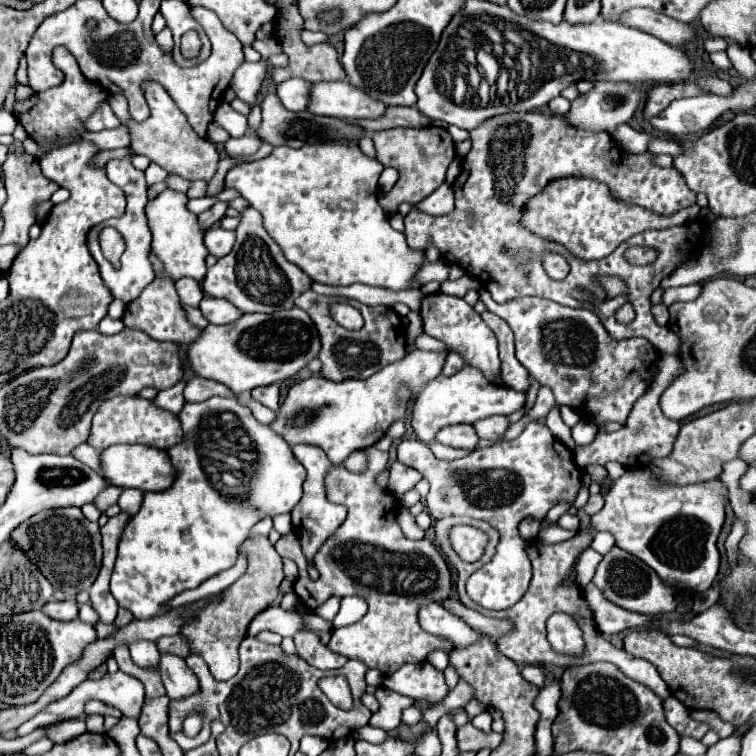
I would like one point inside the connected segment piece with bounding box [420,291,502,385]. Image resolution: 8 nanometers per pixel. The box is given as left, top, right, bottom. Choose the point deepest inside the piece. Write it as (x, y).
(451, 320)

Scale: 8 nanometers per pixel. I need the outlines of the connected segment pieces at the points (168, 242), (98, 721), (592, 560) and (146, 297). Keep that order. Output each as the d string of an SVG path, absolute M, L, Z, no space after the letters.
M166 189L156 199L148 201L146 215L152 231L152 251L162 261L160 277L170 277L174 281L182 277L192 277L196 281L202 281L206 275L204 259L208 255L208 249L202 243L204 233L198 229L196 215L188 211L186 203L188 199L182 193L172 189Z
M90 715L86 717L86 725L88 725L88 733L106 733L104 729L104 717L102 715Z
M588 547L588 549L580 555L580 559L578 559L578 563L576 563L576 573L578 573L576 581L578 581L578 585L584 587L586 583L592 581L594 569L598 567L600 561L602 561L602 555L600 555L598 551L594 551L592 547Z
M154 279L140 293L140 297L134 299L126 307L126 313L124 313L122 321L124 321L124 325L128 329L140 329L146 335L150 335L152 339L158 339L158 341L174 341L174 343L184 343L184 345L188 345L194 337L198 337L198 331L200 331L200 329L192 327L186 321L186 313L184 313L182 305L180 305L178 293L174 289L174 281L166 281L166 279Z

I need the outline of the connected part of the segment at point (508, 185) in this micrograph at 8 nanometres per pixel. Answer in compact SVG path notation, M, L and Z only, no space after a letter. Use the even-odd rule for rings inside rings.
M530 111L490 117L482 125L478 125L478 129L470 131L470 141L472 149L462 159L462 171L452 185L456 209L448 215L428 215L418 209L412 209L404 217L404 235L408 247L424 253L428 245L434 245L440 251L442 259L446 259L450 265L456 263L470 275L484 279L484 287L492 293L492 299L498 303L506 303L518 297L544 297L566 307L588 309L602 321L604 329L612 339L618 341L624 337L643 337L653 345L659 345L663 353L678 354L678 339L674 337L672 330L668 327L658 327L654 321L654 315L650 311L650 295L660 285L664 275L668 277L678 267L676 247L688 243L694 245L696 235L690 231L688 225L670 227L666 231L638 233L630 237L630 241L624 241L606 259L590 263L578 261L562 245L538 239L530 235L530 231L518 227L522 207L530 199L530 195L542 191L550 179L564 175L586 175L604 181L610 187L610 191L618 195L618 199L632 201L658 215L670 215L682 207L690 207L696 203L696 195L690 189L686 189L686 183L682 181L682 177L678 177L678 171L674 167L660 169L652 165L650 153L622 153L610 141L610 135L606 131L588 131L574 127L566 121L564 115L556 117ZM470 211L474 213L472 219L468 217ZM518 247L528 247L534 253L534 259L528 267L518 269L516 265L512 265L512 251L516 251ZM630 247L652 247L658 251L658 257L650 265L632 265L624 257L626 249ZM544 253L558 253L566 257L570 273L564 281L554 281L546 275L542 267ZM604 275L620 277L626 283L628 291L624 295L608 297L606 289L596 281ZM580 287L598 295L602 303L584 297L578 291ZM628 301L634 305L634 311L636 307L642 309L642 315L636 315L636 319L630 325L620 325L614 321L614 311Z

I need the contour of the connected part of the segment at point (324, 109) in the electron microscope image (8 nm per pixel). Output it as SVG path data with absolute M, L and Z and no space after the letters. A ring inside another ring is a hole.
M322 81L310 87L306 111L340 119L368 119L380 117L386 107L362 93L362 89L352 87L348 81Z

